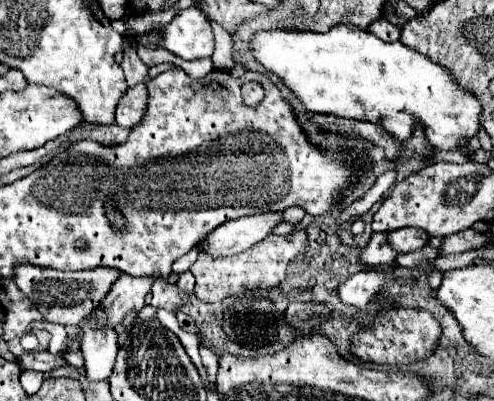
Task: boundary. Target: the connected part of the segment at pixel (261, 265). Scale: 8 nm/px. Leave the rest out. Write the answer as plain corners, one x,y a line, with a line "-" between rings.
293,231
289,235
271,235
265,237
261,243
257,243
251,251
245,251
243,255
235,257
211,257
207,249
203,249
203,243
195,245
199,251
197,261
189,267
189,271
195,275
195,295
203,303
217,303
227,297
241,297
247,293
253,293
257,289
271,289
279,287
279,283
287,277
289,263
305,253
309,245
307,231

